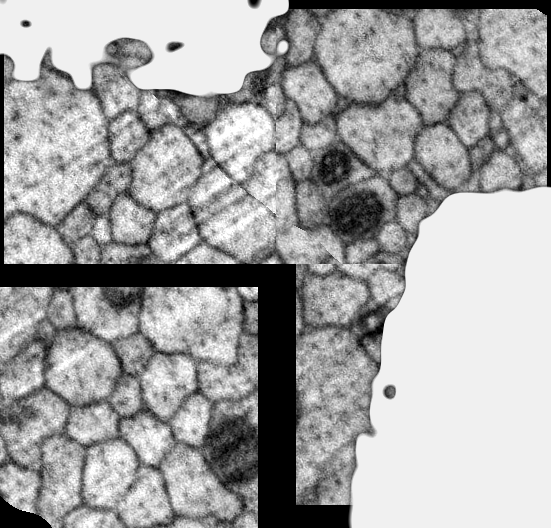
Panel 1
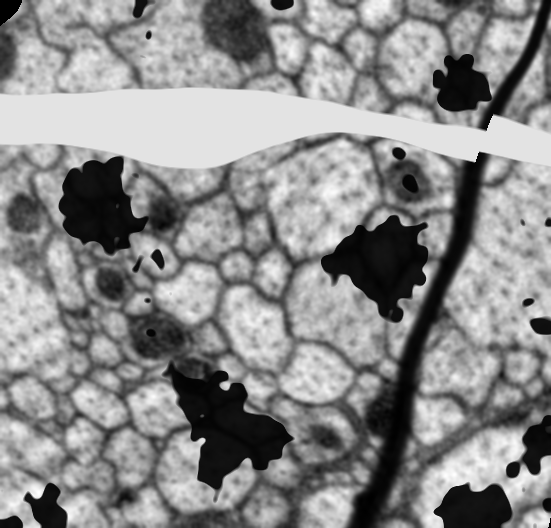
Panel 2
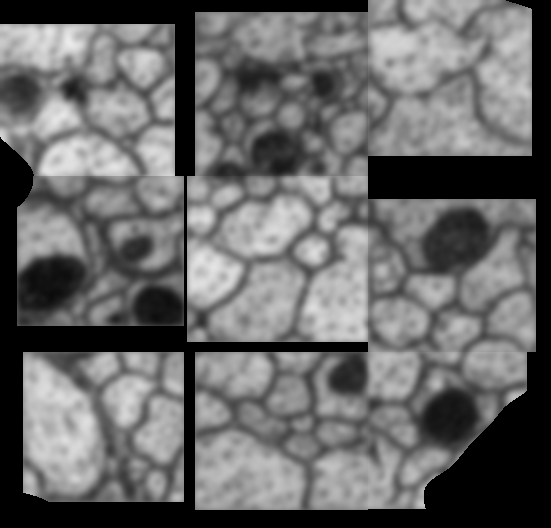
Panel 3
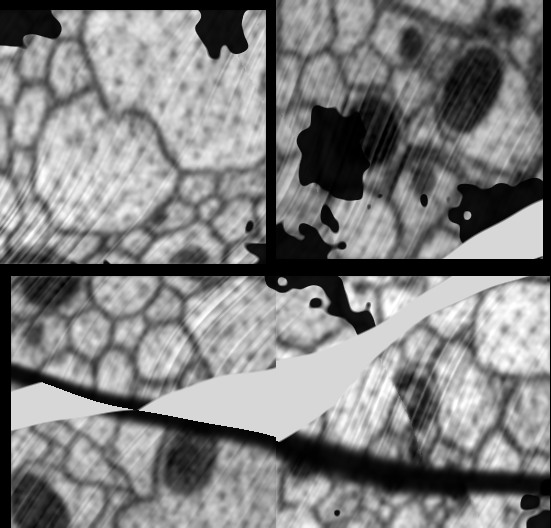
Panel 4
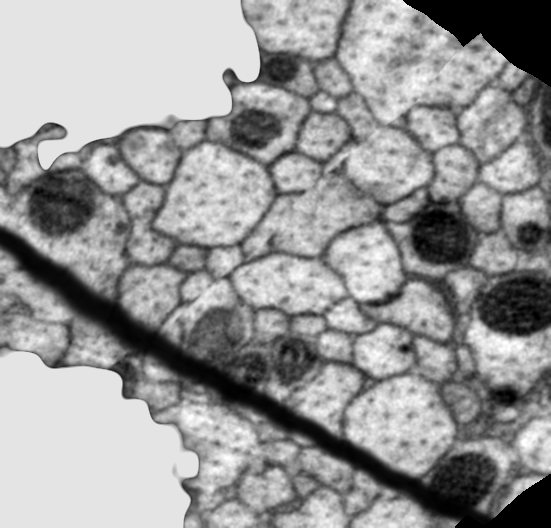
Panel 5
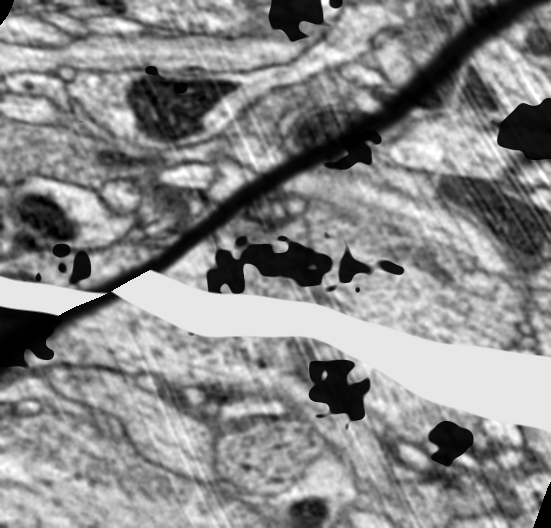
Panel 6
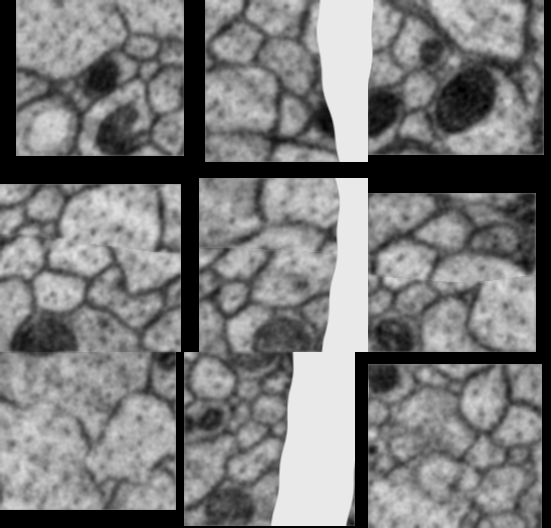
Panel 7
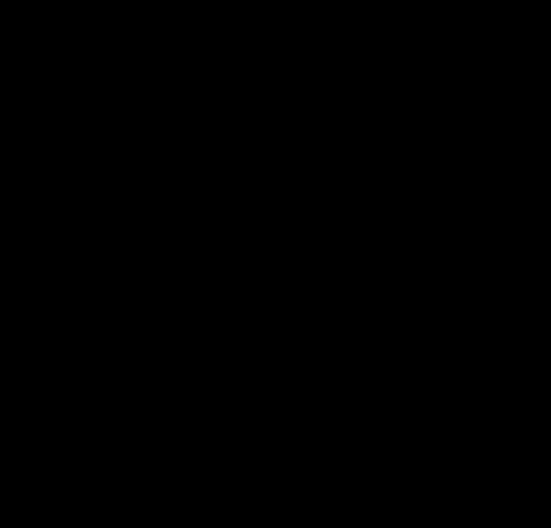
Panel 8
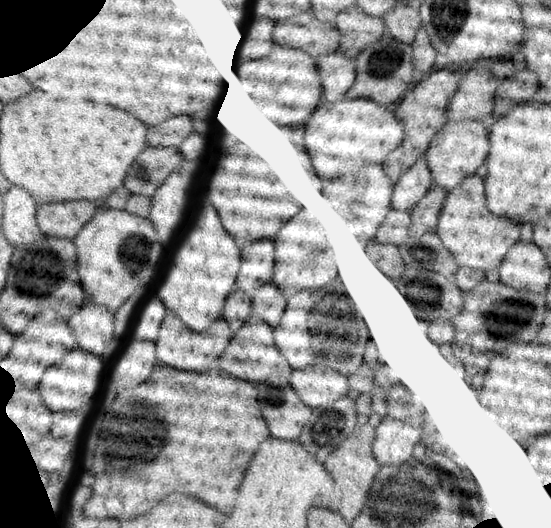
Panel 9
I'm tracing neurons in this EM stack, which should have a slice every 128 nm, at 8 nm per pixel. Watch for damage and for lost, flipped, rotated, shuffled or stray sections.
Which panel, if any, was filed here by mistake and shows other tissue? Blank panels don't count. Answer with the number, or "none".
6

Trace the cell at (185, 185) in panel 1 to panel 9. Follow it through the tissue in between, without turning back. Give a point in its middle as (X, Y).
(272, 91)

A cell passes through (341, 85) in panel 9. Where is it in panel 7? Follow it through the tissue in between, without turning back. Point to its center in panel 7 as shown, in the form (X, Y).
(293, 111)

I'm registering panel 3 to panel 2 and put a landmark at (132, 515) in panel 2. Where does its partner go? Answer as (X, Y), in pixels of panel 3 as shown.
(57, 100)

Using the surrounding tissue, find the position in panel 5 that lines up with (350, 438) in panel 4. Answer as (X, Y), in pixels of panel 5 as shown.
(265, 288)

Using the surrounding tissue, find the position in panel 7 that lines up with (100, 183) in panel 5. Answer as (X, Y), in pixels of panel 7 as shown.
(58, 309)

